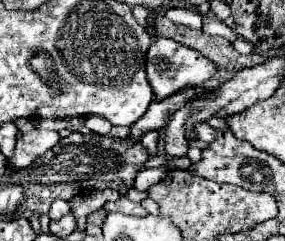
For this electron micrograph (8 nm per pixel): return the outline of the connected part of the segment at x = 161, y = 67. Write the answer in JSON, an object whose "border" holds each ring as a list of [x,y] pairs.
{"border":[[[155,37],[155,41],[151,43],[151,47],[147,51],[147,77],[153,87],[155,97],[159,101],[175,95],[177,91],[201,87],[203,81],[211,79],[215,73],[217,73],[217,65],[213,61],[209,61],[199,51],[195,51],[187,45],[179,45],[177,41],[167,39],[167,37]]]}

